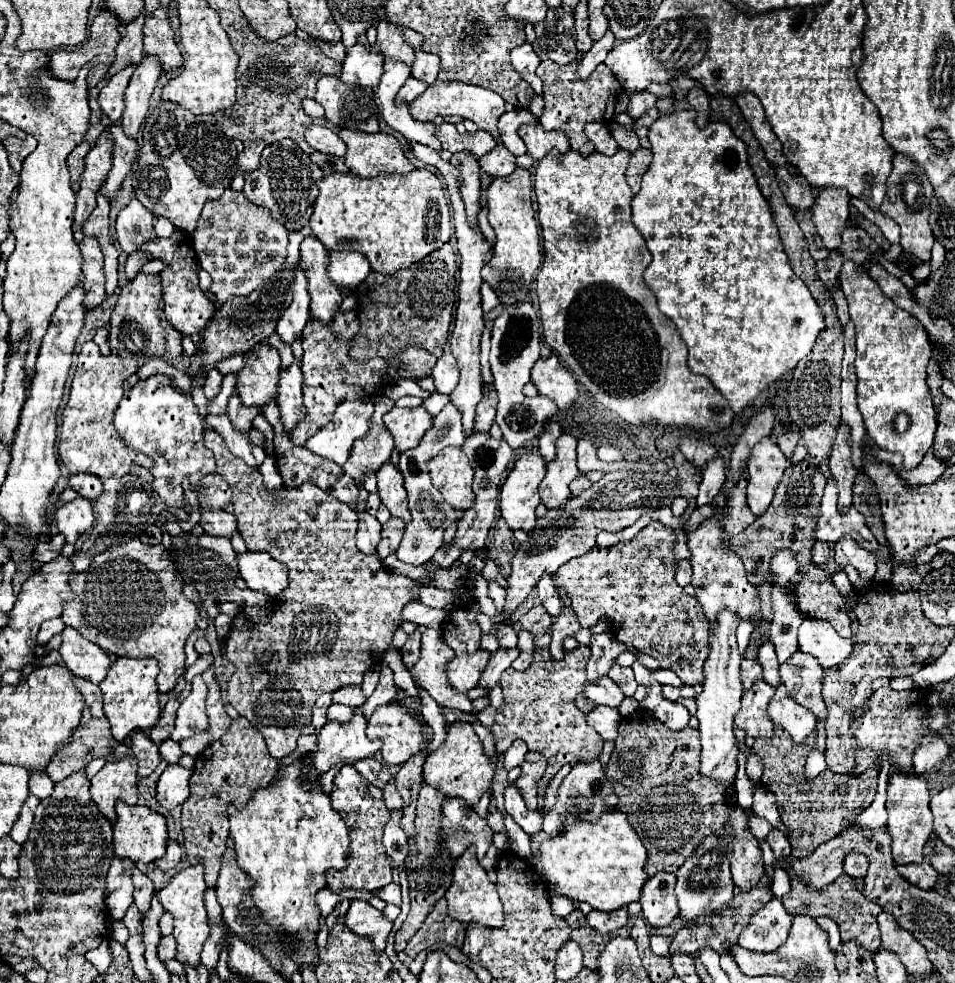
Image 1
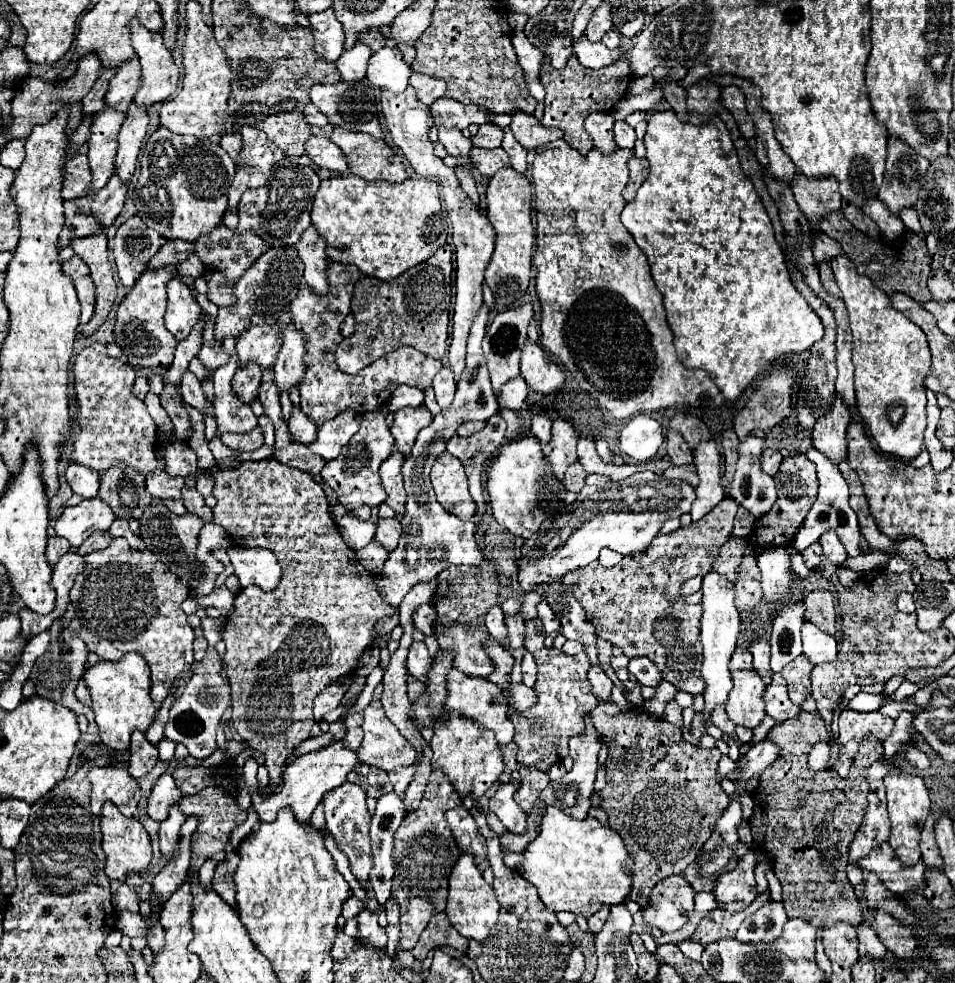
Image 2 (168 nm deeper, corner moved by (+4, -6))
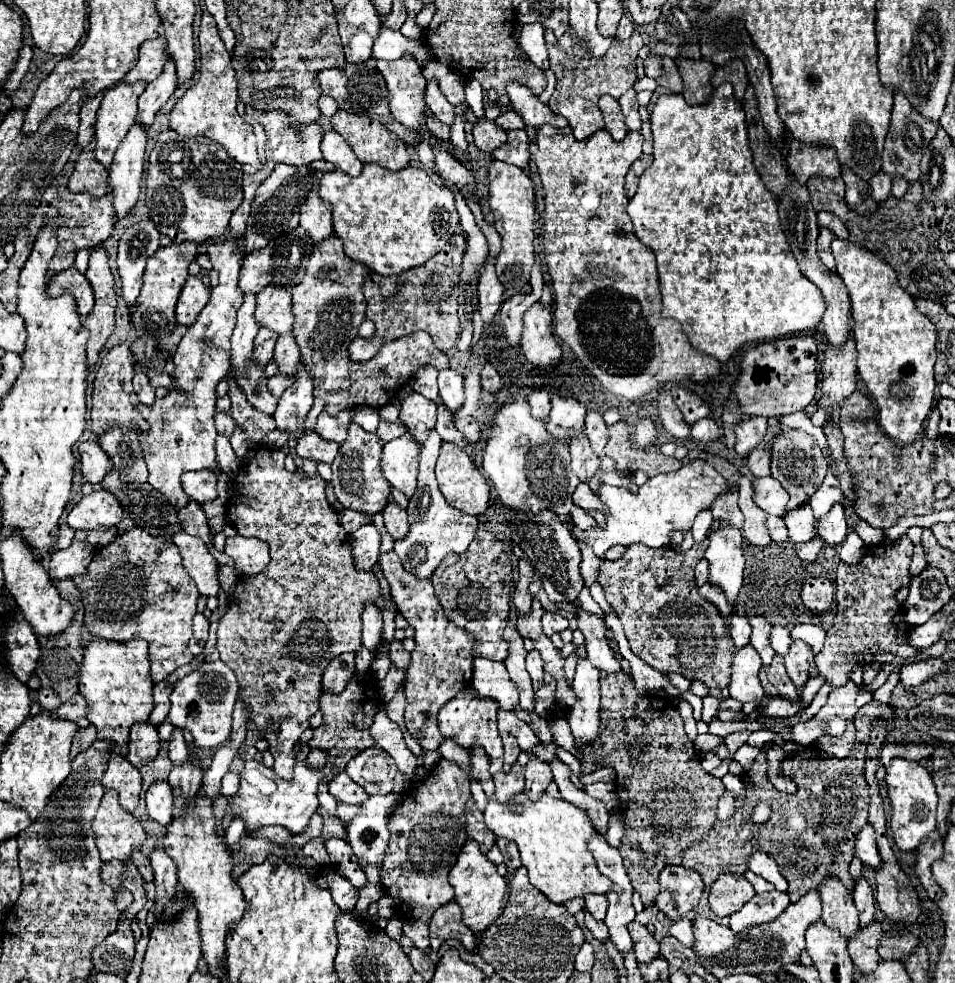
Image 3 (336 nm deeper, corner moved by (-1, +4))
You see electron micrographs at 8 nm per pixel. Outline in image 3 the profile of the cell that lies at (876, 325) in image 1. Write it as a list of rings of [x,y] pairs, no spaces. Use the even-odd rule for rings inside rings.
[[[835,239],[831,249],[837,261],[837,273],[845,281],[853,305],[859,375],[879,407],[883,431],[891,439],[911,445],[925,429],[925,419],[933,405],[933,365],[937,359],[937,333],[933,323],[917,313],[913,297],[897,285],[897,275],[891,265],[885,265],[885,261],[851,241]]]

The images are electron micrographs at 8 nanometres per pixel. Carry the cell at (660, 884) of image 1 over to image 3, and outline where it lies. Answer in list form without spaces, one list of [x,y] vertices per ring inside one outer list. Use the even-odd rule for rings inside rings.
[[[683,865],[663,867],[659,875],[661,891],[657,895],[657,909],[663,911],[671,921],[685,917],[693,911],[703,893],[701,875]]]

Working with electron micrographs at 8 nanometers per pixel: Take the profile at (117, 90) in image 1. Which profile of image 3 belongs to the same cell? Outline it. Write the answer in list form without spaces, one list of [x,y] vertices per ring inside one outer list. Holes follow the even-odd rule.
[[[165,39],[145,41],[139,49],[137,63],[133,65],[133,69],[127,71],[127,75],[121,79],[121,83],[137,83],[137,81],[151,83],[165,65],[165,57],[167,57],[165,49],[167,49]]]

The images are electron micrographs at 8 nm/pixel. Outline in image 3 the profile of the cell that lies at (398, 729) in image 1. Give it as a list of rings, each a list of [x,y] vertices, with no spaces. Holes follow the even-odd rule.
[[[383,703],[379,705],[379,709],[375,713],[375,719],[373,719],[373,725],[369,727],[369,733],[375,741],[375,745],[395,759],[397,769],[401,773],[405,773],[409,779],[413,779],[417,757],[405,745],[405,739],[403,739],[399,725],[387,717],[387,709]]]

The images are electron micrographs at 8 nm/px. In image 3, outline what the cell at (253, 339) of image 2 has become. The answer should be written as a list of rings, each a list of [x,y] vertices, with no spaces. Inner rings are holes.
[[[267,287],[257,293],[257,307],[253,313],[257,325],[271,329],[277,335],[291,331],[293,313],[291,313],[291,293],[281,287]]]

